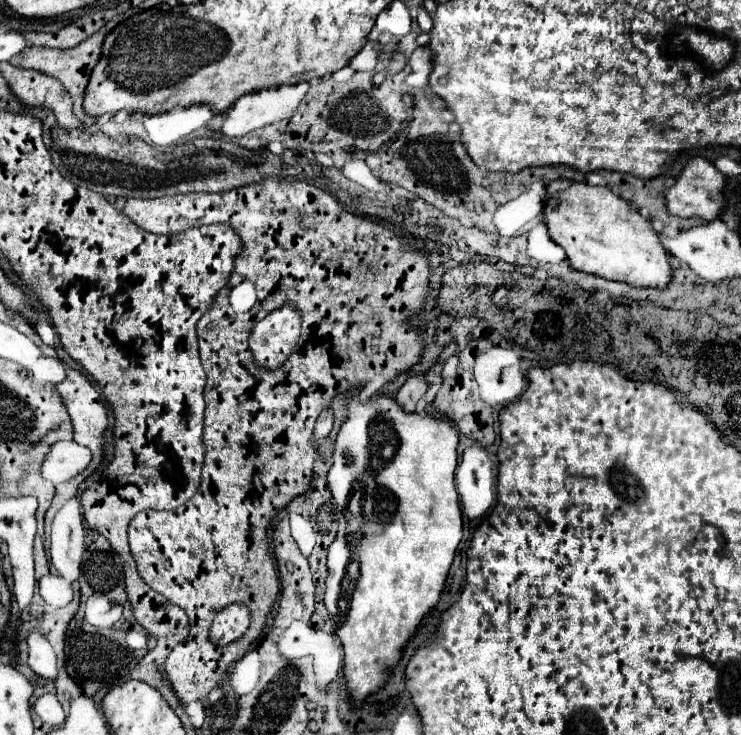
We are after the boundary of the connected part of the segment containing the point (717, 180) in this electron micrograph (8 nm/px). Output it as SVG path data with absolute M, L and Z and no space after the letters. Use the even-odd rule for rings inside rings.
M694 156L686 162L684 170L680 176L676 176L674 186L666 188L664 198L666 198L666 210L674 216L680 218L702 218L702 220L714 220L718 218L720 210L724 208L724 198L722 198L722 188L724 188L724 174L714 168L712 162L706 158Z

